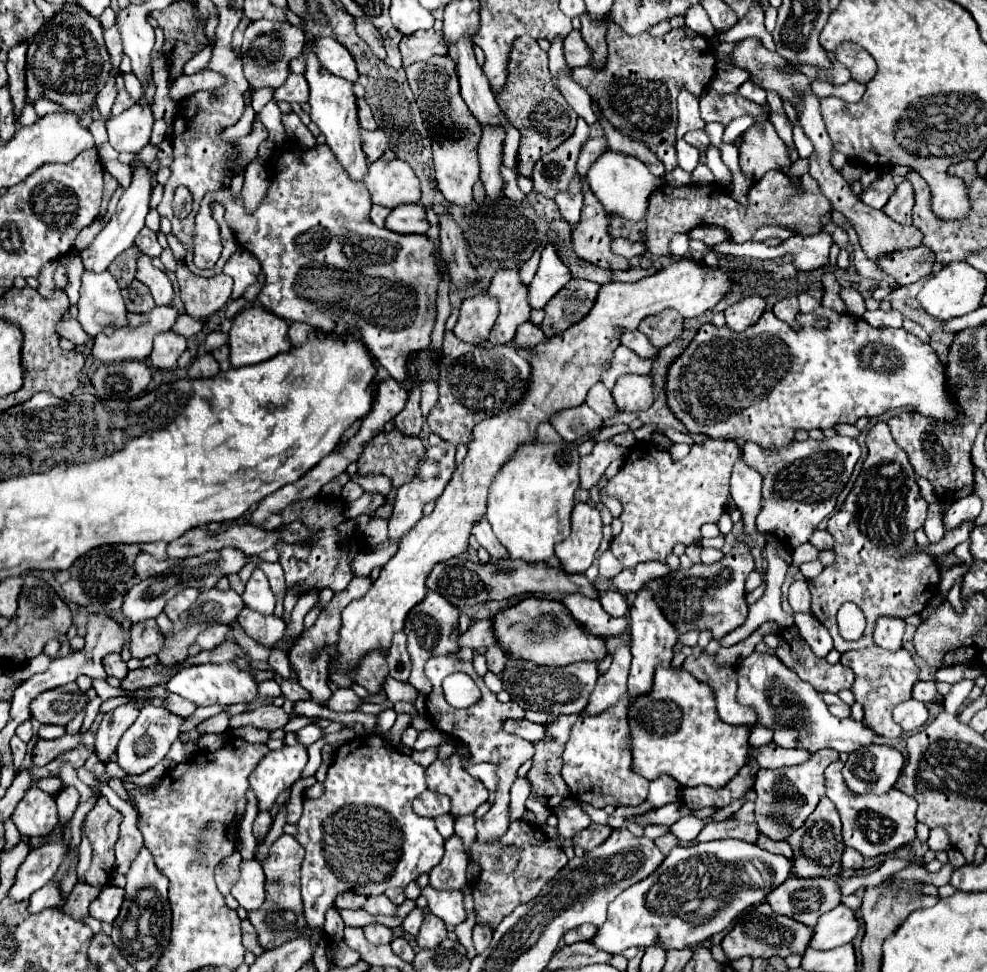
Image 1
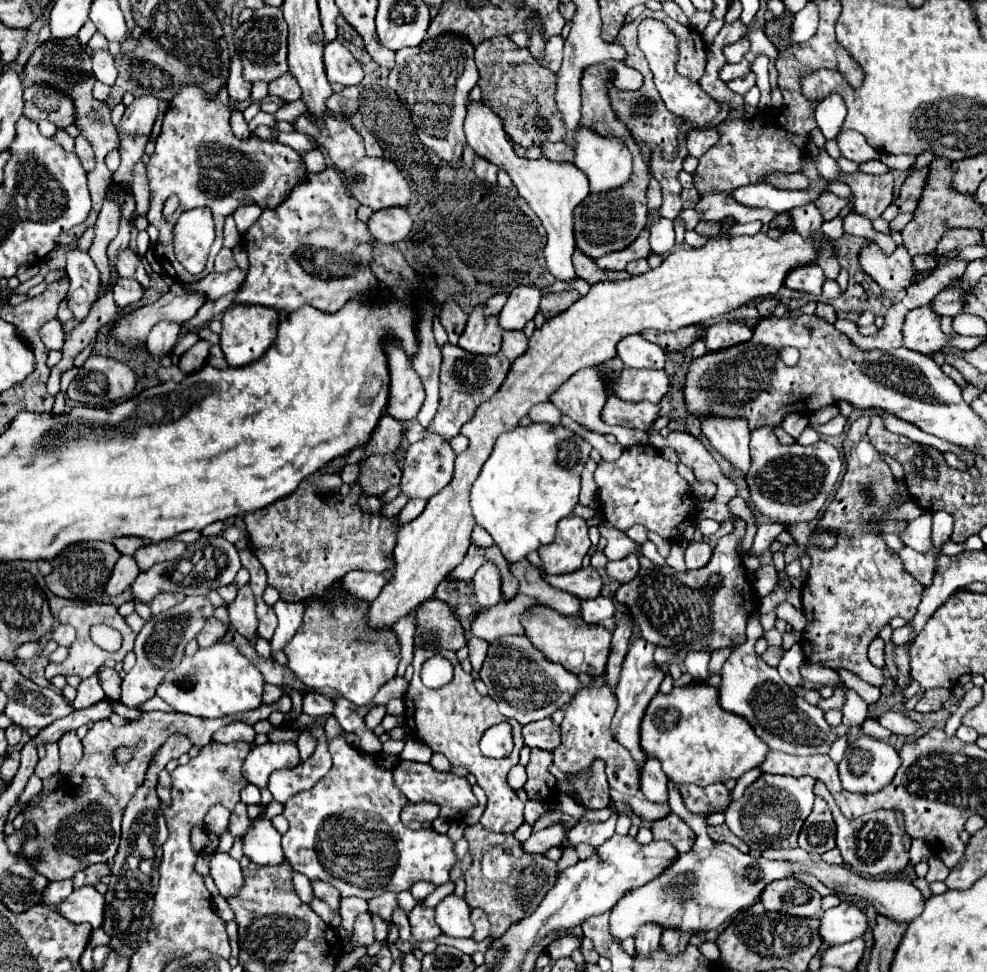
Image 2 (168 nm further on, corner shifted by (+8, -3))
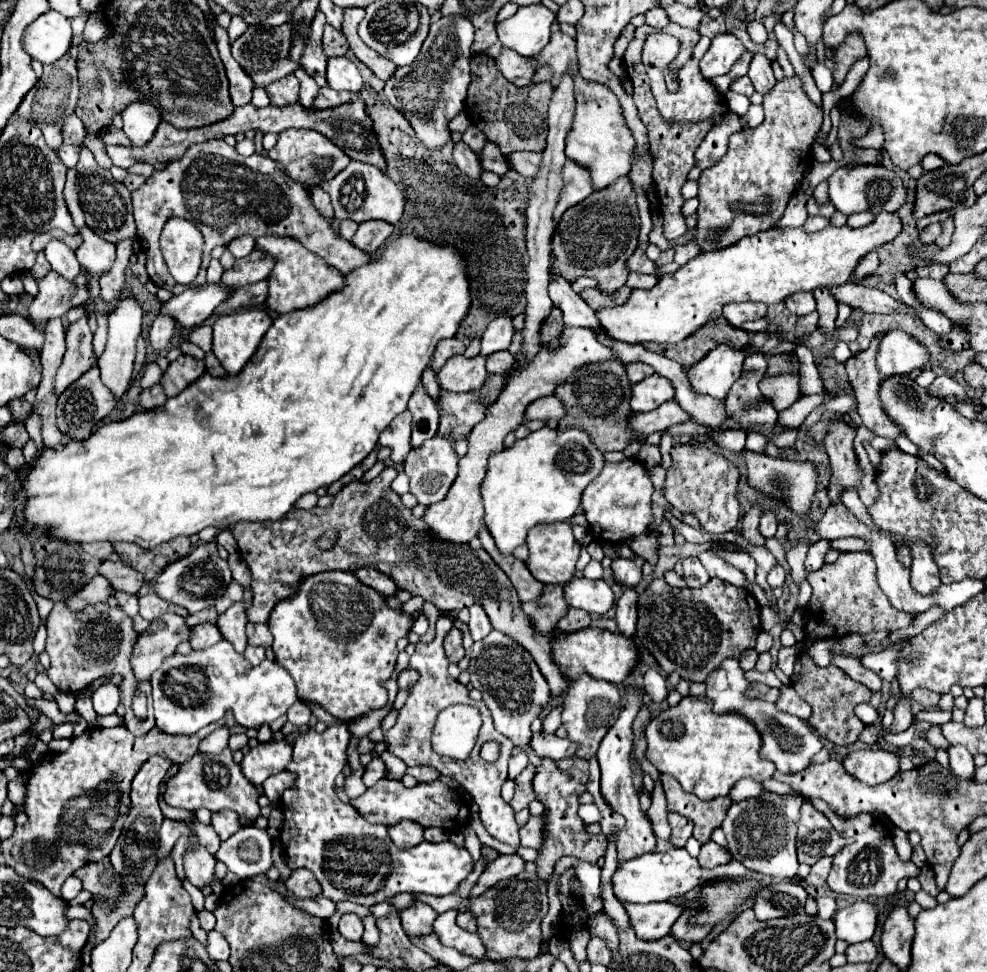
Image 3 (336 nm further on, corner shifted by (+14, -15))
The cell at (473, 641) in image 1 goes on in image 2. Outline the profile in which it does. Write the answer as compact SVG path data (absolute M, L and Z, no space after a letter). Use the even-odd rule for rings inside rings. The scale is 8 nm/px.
M518 594L508 602L500 602L498 608L490 608L490 612L476 614L476 618L472 620L472 634L486 642L494 642L498 640L498 636L506 634L524 634L520 616L536 604L538 600L526 594Z

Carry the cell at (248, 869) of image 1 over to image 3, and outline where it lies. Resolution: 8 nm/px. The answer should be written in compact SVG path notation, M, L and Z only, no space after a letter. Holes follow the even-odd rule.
M186 848L186 854L184 854L184 870L186 870L186 878L198 886L198 888L204 888L204 886L210 886L212 894L216 896L222 896L224 892L224 884L222 880L214 880L214 856L204 848Z

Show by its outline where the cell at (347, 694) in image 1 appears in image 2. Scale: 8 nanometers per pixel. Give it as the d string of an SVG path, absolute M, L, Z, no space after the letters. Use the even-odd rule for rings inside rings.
M304 694L302 702L304 702L302 712L308 716L326 716L326 714L332 714L334 710L332 700L322 694Z

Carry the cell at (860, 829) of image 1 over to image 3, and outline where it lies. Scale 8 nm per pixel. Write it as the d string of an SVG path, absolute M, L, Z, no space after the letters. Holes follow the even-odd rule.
M810 798L810 804L814 808L818 808L830 820L830 824L836 828L836 832L840 836L854 838L854 842L844 846L832 860L828 886L834 892L848 894L848 896L854 896L858 900L866 900L868 896L892 896L898 890L898 880L918 876L918 868L912 862L904 864L904 862L900 862L900 858L896 858L896 848L894 848L894 842L892 842L892 834L878 818L856 816L856 818L850 818L850 820L842 820L828 808L828 804L824 800Z

